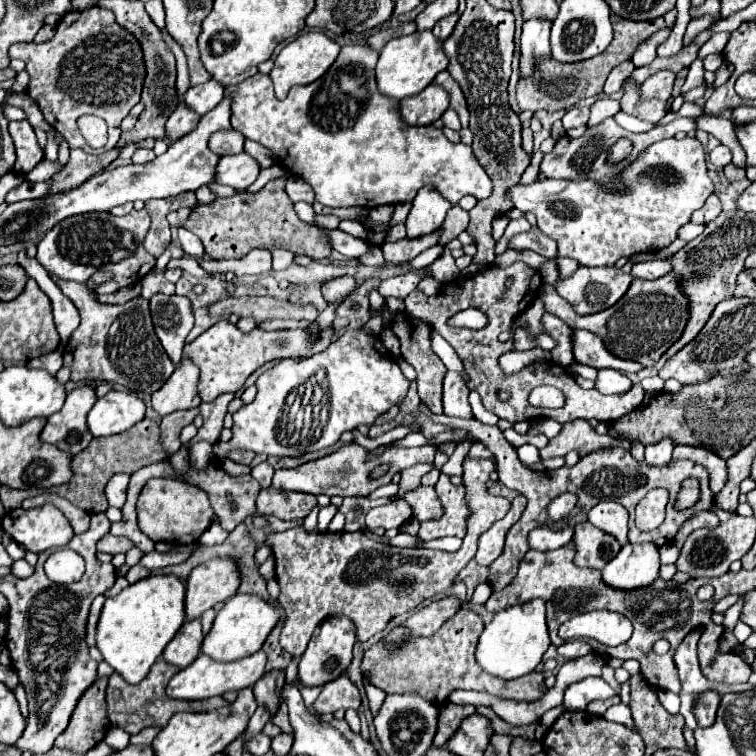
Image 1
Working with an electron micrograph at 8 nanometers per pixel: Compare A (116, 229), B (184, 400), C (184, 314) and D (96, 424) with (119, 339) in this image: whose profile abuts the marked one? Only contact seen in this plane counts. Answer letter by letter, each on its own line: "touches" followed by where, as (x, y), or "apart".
A: touches (68, 279)
B: touches (165, 381)
C: touches (157, 335)
D: touches (128, 390)

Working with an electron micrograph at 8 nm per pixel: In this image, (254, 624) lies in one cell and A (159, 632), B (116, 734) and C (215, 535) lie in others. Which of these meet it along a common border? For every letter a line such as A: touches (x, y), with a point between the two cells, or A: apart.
A: apart
B: apart
C: apart

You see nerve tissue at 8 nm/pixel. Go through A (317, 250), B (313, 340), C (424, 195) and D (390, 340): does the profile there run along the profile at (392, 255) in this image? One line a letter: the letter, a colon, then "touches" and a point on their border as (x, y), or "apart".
A: apart
B: apart
C: touches (423, 235)
D: apart

